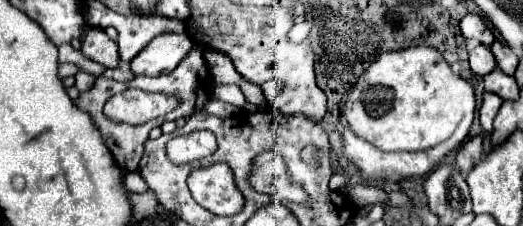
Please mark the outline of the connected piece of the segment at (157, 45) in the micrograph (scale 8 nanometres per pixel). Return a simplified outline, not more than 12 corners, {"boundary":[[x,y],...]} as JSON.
{"boundary":[[158,34],[130,68],[168,74],[190,52],[188,34]]}

